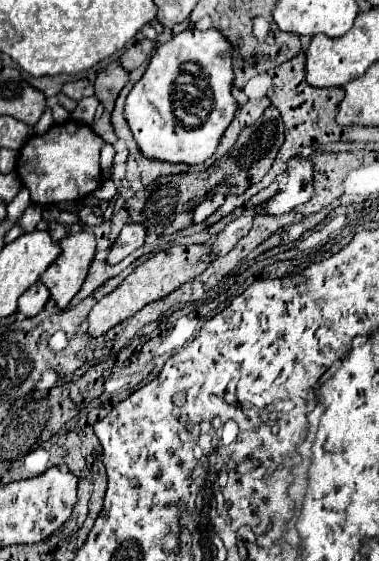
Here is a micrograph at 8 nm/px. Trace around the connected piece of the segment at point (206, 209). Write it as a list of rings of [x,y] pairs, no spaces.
[[[217,194],[217,196],[207,198],[205,202],[201,202],[201,204],[193,210],[193,214],[195,214],[193,222],[203,222],[203,220],[205,220],[207,216],[211,216],[223,202],[225,202],[225,196],[223,196],[223,194]]]

